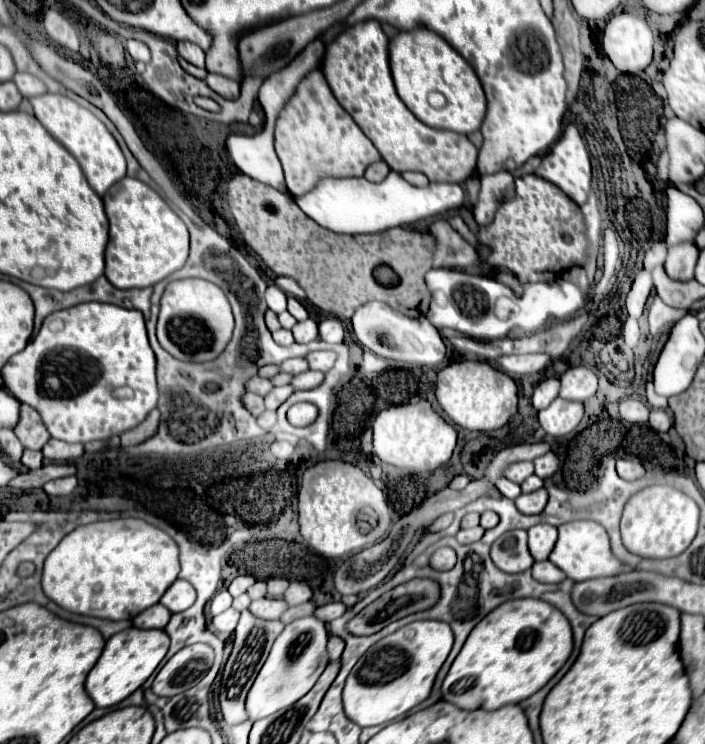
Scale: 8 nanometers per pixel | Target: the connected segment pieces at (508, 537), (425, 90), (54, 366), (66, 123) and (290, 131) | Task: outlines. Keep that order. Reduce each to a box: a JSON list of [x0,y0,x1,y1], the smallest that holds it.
[[491,530,535,574],[389,28,485,134],[1,302,159,444],[29,94,127,196],[275,68,381,196]]

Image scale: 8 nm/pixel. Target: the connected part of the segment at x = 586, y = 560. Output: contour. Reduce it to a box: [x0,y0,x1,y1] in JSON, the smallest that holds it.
[549,520,635,582]

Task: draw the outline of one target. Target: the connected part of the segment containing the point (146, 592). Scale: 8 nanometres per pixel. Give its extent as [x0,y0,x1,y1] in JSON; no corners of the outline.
[41,518,179,620]

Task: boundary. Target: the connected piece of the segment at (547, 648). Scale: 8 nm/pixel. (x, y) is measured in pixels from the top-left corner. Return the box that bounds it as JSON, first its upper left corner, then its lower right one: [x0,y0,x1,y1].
[441,598,571,710]

